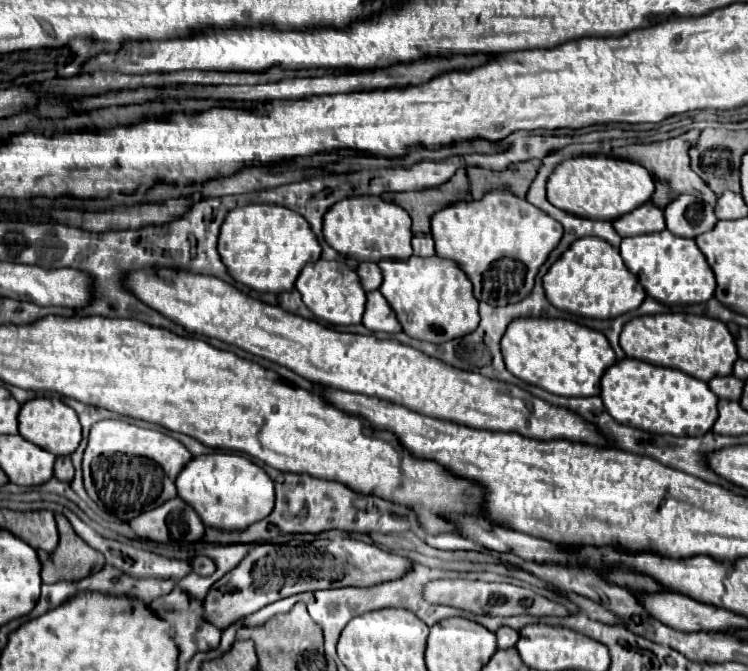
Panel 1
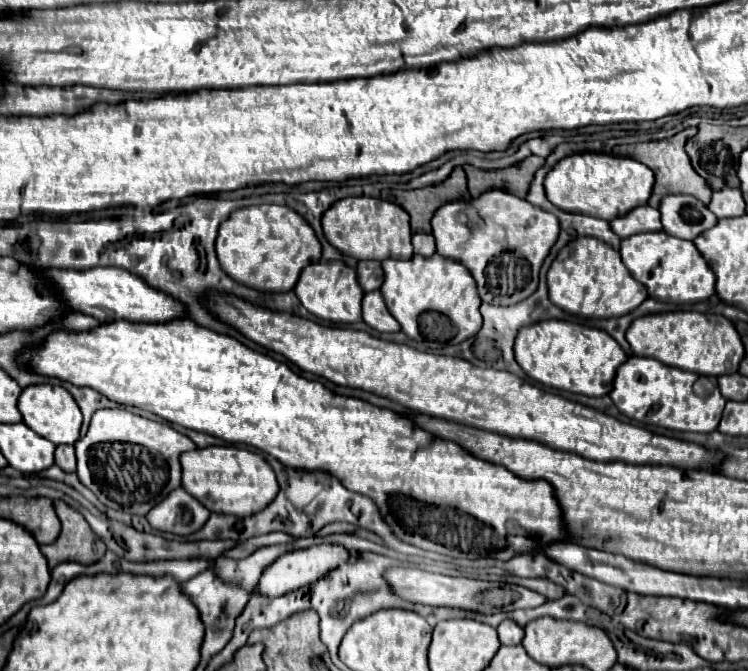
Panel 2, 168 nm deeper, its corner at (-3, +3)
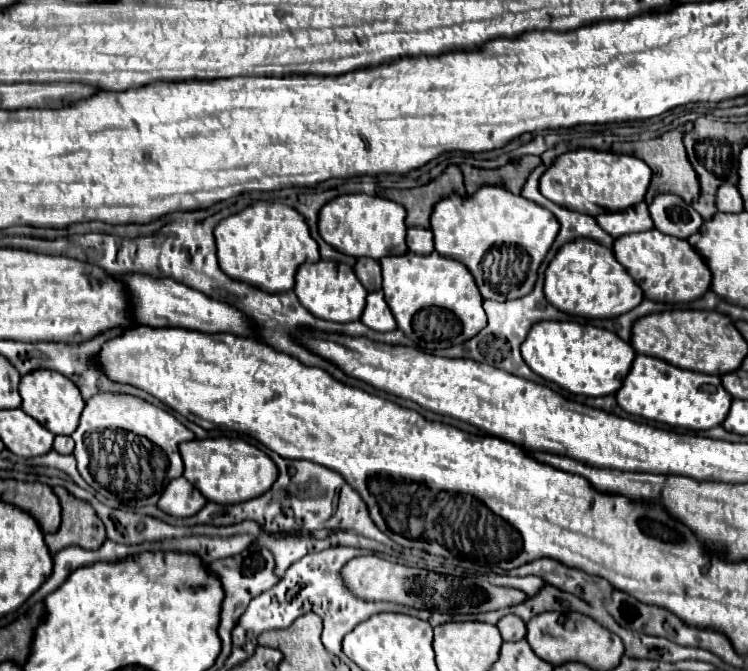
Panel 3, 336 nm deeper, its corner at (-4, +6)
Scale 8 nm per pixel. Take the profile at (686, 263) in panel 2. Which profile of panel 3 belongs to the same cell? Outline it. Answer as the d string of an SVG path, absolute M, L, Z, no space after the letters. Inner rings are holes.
M658 229L644 233L622 235L614 241L614 257L626 267L630 277L642 287L644 297L662 303L690 303L710 289L712 275L702 257L690 247L686 239L664 235Z

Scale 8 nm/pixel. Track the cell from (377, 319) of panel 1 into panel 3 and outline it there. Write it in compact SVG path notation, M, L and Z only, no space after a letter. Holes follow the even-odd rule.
M382 291L368 293L366 309L364 309L360 321L374 331L394 331L396 329L396 321L394 321L394 317L392 317L392 313L384 301Z

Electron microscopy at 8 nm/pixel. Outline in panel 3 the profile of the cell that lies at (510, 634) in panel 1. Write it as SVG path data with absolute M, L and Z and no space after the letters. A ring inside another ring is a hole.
M506 615L498 621L496 627L500 629L504 641L520 641L520 639L526 637L526 623L520 617Z

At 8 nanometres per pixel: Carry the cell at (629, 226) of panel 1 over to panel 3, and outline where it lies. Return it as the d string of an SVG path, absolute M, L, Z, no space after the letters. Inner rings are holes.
M646 203L632 205L630 209L624 209L618 213L596 215L596 221L614 239L620 235L628 235L628 233L636 233L636 231L648 231L654 227Z

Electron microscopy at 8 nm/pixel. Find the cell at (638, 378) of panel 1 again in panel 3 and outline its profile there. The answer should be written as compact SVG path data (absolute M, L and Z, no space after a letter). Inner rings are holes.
M638 355L634 359L622 389L616 393L616 399L618 405L630 415L640 415L650 421L660 421L672 427L688 427L696 431L720 425L726 419L732 403L730 393L722 389L720 377L680 369L648 355Z

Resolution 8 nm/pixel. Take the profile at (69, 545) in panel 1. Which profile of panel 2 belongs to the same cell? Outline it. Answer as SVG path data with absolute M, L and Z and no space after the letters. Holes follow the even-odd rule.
M61 500L55 502L55 512L61 520L61 534L53 544L41 546L49 568L53 570L63 562L95 564L97 560L101 560L101 556L105 554L105 544L91 532L85 518Z

